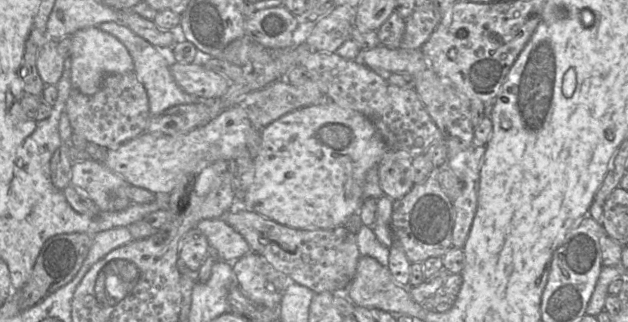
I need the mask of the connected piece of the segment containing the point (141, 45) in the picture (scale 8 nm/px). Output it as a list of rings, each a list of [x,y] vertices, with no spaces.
[[[103,22],[98,25],[98,28],[104,32],[107,32],[107,33],[115,36],[127,48],[128,52],[130,53],[130,56],[132,57],[132,60],[134,63],[134,72],[135,72],[138,80],[144,86],[147,96],[148,96],[150,116],[158,115],[158,114],[162,113],[164,110],[177,106],[177,105],[198,103],[200,101],[208,101],[206,99],[199,98],[194,95],[186,93],[183,89],[181,89],[177,85],[174,78],[172,77],[172,74],[171,74],[170,68],[169,68],[172,63],[175,63],[175,61],[174,61],[174,59],[171,59],[168,56],[168,54],[166,54],[162,50],[162,49],[170,49],[170,48],[161,48],[161,47],[153,46],[148,41],[146,41],[144,38],[138,36],[133,31],[131,31],[127,26],[125,26],[121,23]]]

